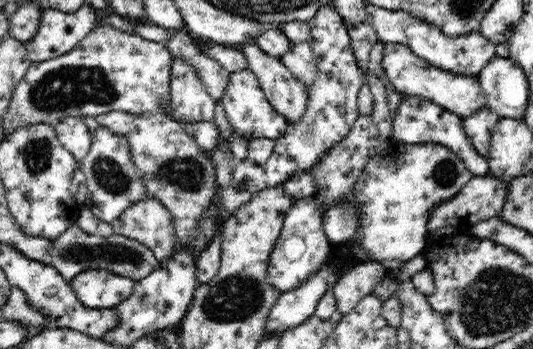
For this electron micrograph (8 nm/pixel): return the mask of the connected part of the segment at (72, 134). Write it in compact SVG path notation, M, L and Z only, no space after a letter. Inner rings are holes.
M66 117L53 127L59 142L81 164L92 144L92 133L89 127L79 117Z

